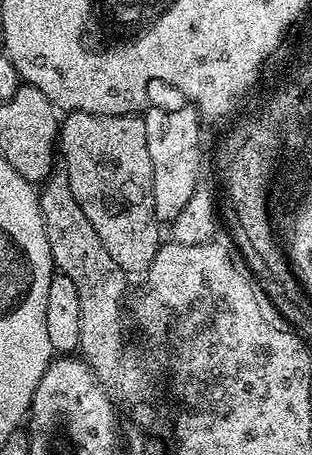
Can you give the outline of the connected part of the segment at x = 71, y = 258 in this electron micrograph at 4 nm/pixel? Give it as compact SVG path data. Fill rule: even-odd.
M53 171L47 181L43 182L39 194L52 262L63 276L73 280L78 290L78 351L81 360L87 362L98 377L107 379L114 376L119 367L121 370L126 355L120 303L128 281L127 274L111 258L110 251L103 246L102 239L98 238L98 233L78 206L68 187L67 173Z

